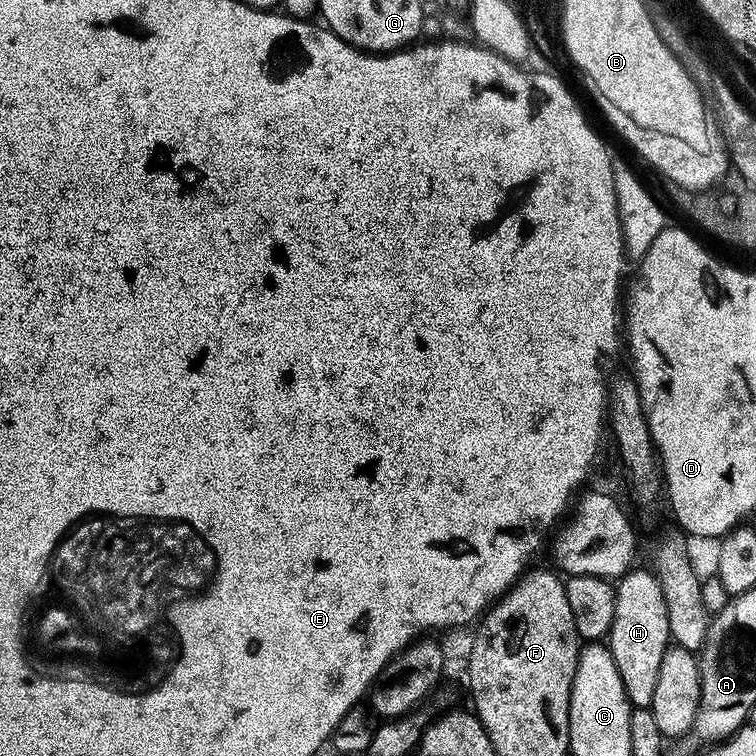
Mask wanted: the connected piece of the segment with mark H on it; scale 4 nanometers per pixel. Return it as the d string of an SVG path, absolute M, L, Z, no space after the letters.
M633 571L619 581L616 590L616 617L610 637L612 657L618 666L618 672L622 674L622 680L626 686L628 700L633 709L651 709L654 702L654 694L658 691L658 674L662 674L662 658L666 658L668 649L673 643L670 614L667 613L667 604L663 598L663 588L659 580L651 571Z

